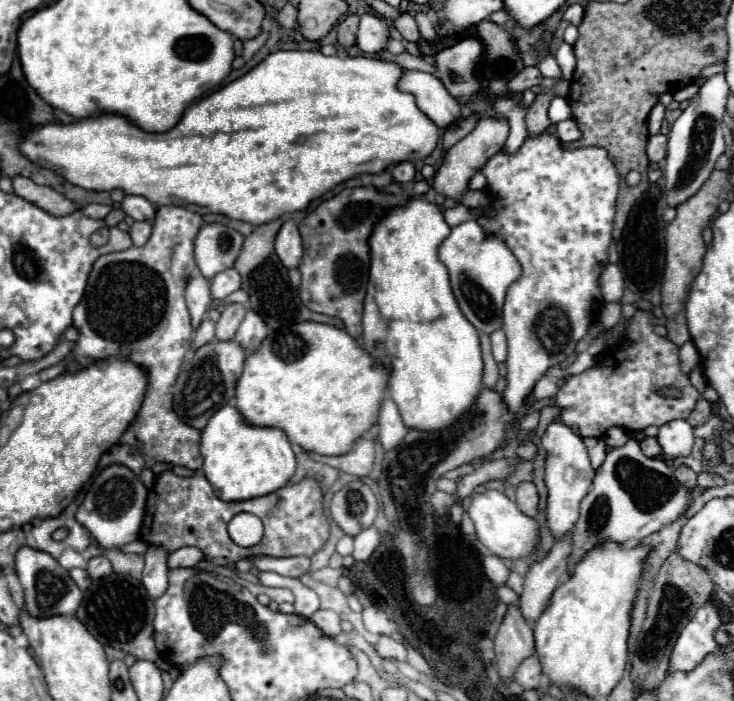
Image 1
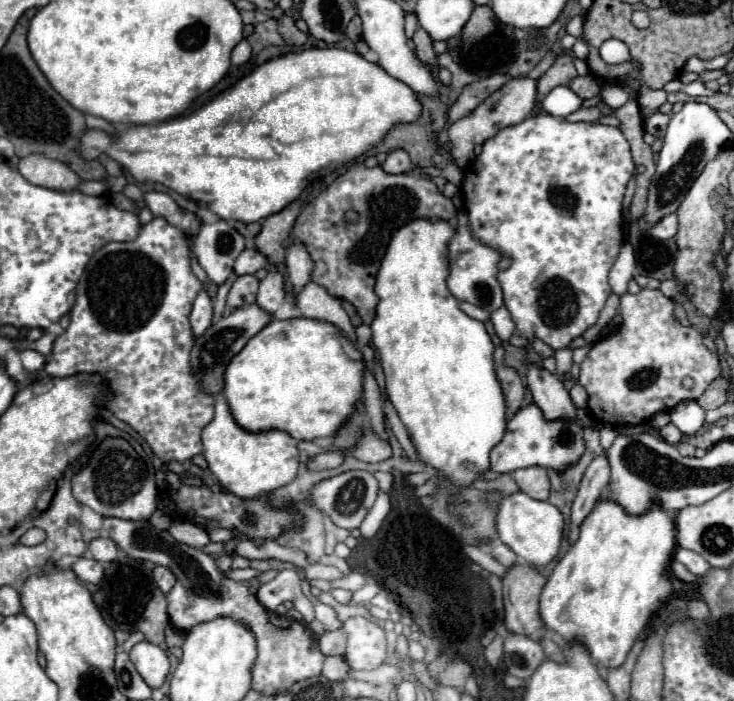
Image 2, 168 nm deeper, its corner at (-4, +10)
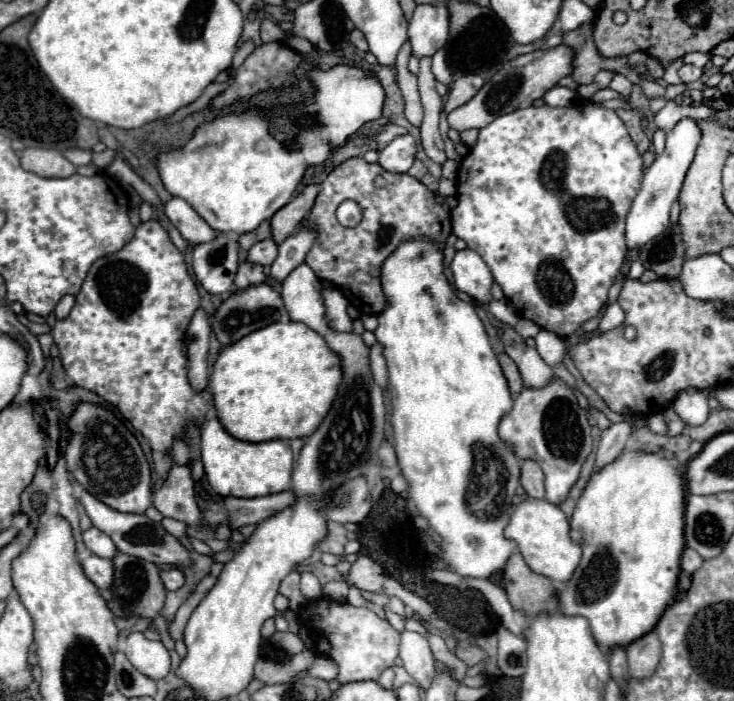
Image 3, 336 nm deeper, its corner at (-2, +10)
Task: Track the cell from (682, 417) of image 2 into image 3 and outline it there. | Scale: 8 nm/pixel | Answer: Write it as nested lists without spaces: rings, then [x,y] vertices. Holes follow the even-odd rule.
[[[687,388],[683,390],[675,400],[673,400],[675,412],[681,416],[681,420],[689,426],[699,426],[707,420],[709,416],[709,404],[707,404],[707,394],[697,388]]]

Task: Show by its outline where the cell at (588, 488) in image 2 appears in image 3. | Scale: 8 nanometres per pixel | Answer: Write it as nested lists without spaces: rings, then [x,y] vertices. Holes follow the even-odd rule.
[[[611,422],[609,428],[601,432],[599,448],[597,448],[597,468],[603,468],[605,464],[613,462],[627,446],[627,436],[631,436],[631,424],[629,422]]]

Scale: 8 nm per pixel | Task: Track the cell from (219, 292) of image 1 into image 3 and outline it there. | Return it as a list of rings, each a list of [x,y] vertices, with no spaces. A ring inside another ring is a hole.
[[[271,238],[269,240],[261,240],[255,246],[251,246],[249,256],[247,256],[247,260],[257,262],[257,264],[263,264],[263,266],[273,264],[275,258],[277,258],[277,244]]]

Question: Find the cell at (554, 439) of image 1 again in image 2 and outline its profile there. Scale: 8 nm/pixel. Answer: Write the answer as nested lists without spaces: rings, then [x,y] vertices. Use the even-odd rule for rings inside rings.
[[[529,364],[527,366],[527,382],[529,382],[529,390],[533,394],[533,400],[535,404],[541,408],[545,420],[549,422],[555,422],[555,420],[577,420],[577,410],[569,398],[569,392],[563,388],[561,380],[553,374],[549,374],[545,368],[537,368],[535,364]]]

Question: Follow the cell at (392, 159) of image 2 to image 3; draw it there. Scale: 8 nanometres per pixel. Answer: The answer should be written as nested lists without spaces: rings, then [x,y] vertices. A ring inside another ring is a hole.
[[[403,134],[379,150],[379,164],[389,172],[405,174],[415,160],[415,152],[415,138],[411,134]]]

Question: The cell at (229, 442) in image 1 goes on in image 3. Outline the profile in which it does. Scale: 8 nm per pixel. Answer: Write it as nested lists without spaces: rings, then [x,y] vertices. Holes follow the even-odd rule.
[[[211,416],[203,424],[201,432],[201,462],[205,468],[205,478],[213,494],[219,496],[237,496],[237,498],[255,498],[269,496],[283,490],[289,490],[291,472],[293,472],[293,452],[283,440],[269,442],[241,442],[233,438],[221,422]]]

